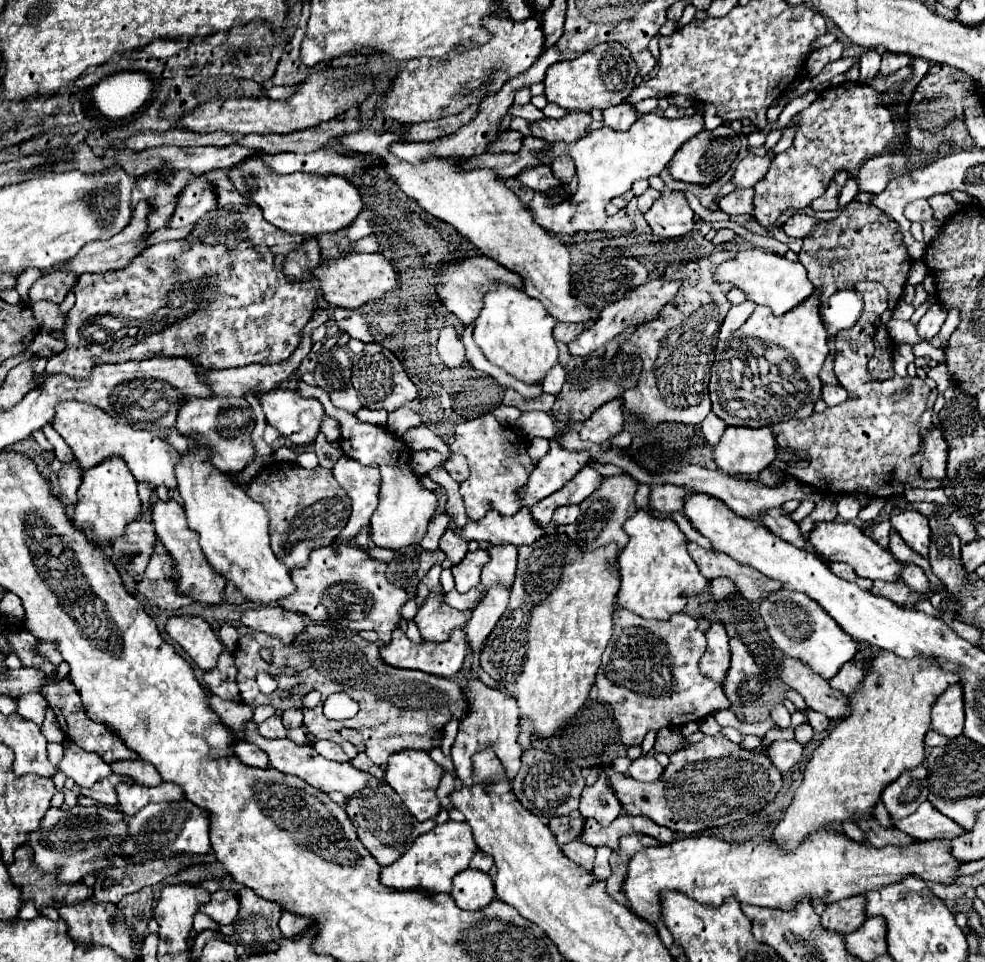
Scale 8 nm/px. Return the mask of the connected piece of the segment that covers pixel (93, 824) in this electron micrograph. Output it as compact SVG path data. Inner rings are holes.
M50 807L46 811L46 817L42 819L40 827L32 833L28 833L28 843L32 847L32 863L38 869L40 875L48 875L52 873L60 883L64 885L74 885L78 881L82 881L82 877L86 873L98 873L104 867L110 865L110 859L106 857L108 851L120 849L120 845L124 843L124 839L128 839L128 823L124 819L122 811L112 811L108 807L70 807L70 809L60 809L60 807Z

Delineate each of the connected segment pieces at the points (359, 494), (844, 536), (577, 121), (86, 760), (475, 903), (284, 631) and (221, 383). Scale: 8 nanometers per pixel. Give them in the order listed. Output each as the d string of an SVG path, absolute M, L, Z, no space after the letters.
M340 457L332 469L332 475L342 485L342 489L352 499L352 515L348 525L336 537L336 543L352 541L366 523L370 523L372 513L378 507L378 487L380 487L380 471L376 465L364 467L354 459Z
M830 521L830 523L818 523L812 533L810 533L810 543L816 547L816 551L822 555L822 559L826 561L846 561L858 577L866 577L872 581L896 581L902 579L902 565L894 559L894 555L880 547L874 539L870 539L868 535L862 533L862 529L858 529L852 523L846 521Z
M572 111L564 119L542 119L530 125L530 131L534 137L544 139L548 143L554 141L578 141L588 133L588 125L592 123L590 113L584 111Z
M72 741L64 743L64 749L66 749L66 753L64 753L64 759L60 761L58 769L64 775L72 777L78 787L92 787L96 781L100 781L112 773L110 765L100 755L88 753Z
M464 869L456 879L452 879L452 899L456 901L458 907L476 911L486 907L490 901L496 899L494 893L494 883L490 875L476 871L476 869Z
M280 605L248 609L240 621L254 631L264 631L270 637L278 637L284 647L290 647L296 641L296 635L306 629L304 615L286 611Z
M316 307L316 315L312 315L312 323L308 323L308 327L304 327L304 335L302 335L300 345L296 347L296 351L294 351L288 359L284 359L284 361L280 361L280 363L276 363L276 365L246 365L246 367L222 369L222 371L218 371L218 369L204 369L202 375L204 375L204 379L210 383L214 395L244 397L246 393L254 393L256 397L260 397L260 395L272 391L278 383L286 381L286 379L298 369L298 365L302 363L302 359L304 359L304 357L310 353L310 349L312 349L312 339L310 339L312 331L314 331L316 327L320 327L322 323L326 323L326 321L328 321L328 311L326 311L324 307Z

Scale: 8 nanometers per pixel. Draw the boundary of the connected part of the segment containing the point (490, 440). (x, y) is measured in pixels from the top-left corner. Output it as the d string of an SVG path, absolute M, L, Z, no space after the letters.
M482 415L482 417L476 417L476 419L468 419L468 421L460 421L456 425L456 439L454 443L450 445L454 453L462 453L466 459L468 459L468 465L470 465L470 477L460 483L460 495L466 503L466 513L472 521L478 521L482 519L488 511L498 511L502 515L514 515L518 509L520 509L520 489L526 485L528 481L528 475L530 471L534 469L532 461L528 459L528 451L516 451L516 447L520 449L524 445L524 439L516 435L514 429L510 427L504 427L500 425L494 415Z

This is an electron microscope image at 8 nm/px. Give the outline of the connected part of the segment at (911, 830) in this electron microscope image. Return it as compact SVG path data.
M924 801L912 815L894 821L894 827L920 841L932 841L932 839L952 841L964 833L964 827L958 827L958 823L954 823L952 819L940 815L940 811L936 811L928 801Z

